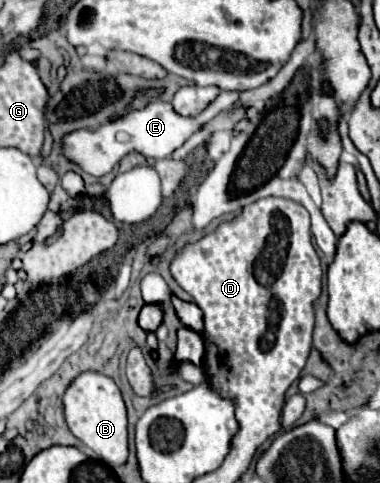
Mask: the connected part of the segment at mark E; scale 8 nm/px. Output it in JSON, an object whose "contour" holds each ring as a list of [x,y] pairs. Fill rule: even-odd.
{"contour":[[[223,92],[217,96],[217,100],[209,108],[205,108],[201,114],[197,114],[193,118],[185,118],[185,116],[177,114],[173,110],[171,102],[151,100],[143,108],[127,112],[121,118],[109,120],[109,122],[97,126],[95,130],[77,128],[77,130],[67,132],[61,138],[61,152],[71,164],[77,164],[83,172],[87,172],[95,178],[109,174],[131,152],[139,152],[151,160],[163,160],[163,158],[169,158],[177,148],[181,148],[189,140],[189,136],[195,134],[201,126],[205,126],[211,118],[215,118],[225,108],[231,108],[231,104],[235,104],[237,98],[239,98],[237,92]]]}

